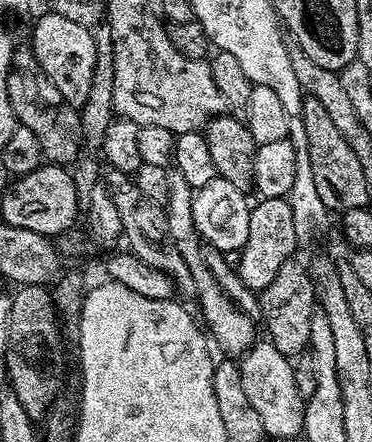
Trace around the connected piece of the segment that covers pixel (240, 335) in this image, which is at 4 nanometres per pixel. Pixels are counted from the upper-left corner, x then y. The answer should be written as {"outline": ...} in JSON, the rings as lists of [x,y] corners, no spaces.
{"outline":[[[175,171],[166,176],[165,182],[167,183],[167,195],[169,196],[169,201],[163,207],[165,218],[167,219],[167,231],[171,231],[171,239],[179,251],[179,255],[183,255],[183,259],[189,264],[195,298],[197,297],[202,313],[200,313],[202,322],[216,348],[218,345],[221,350],[227,352],[224,354],[231,357],[242,356],[250,346],[256,344],[257,335],[255,335],[253,327],[254,320],[246,316],[240,306],[234,304],[222,285],[216,281],[215,276],[204,261],[207,251],[203,247],[202,237],[197,234],[193,215],[193,195],[195,190],[189,186],[187,179],[183,179],[183,175],[179,175]]]}

